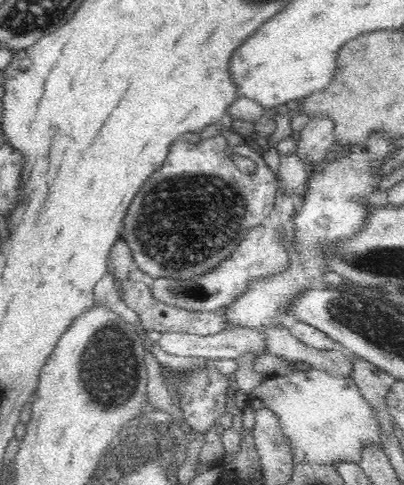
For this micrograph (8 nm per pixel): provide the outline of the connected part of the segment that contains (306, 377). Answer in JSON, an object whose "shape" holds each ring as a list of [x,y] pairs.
{"shape":[[[319,369],[295,371],[293,374],[274,376],[264,379],[249,395],[249,404],[256,412],[269,408],[275,412],[285,437],[289,438],[293,449],[293,464],[342,464],[343,461],[359,464],[361,449],[375,443],[382,448],[380,422],[371,405],[363,398],[359,387],[352,377],[335,376]]]}

